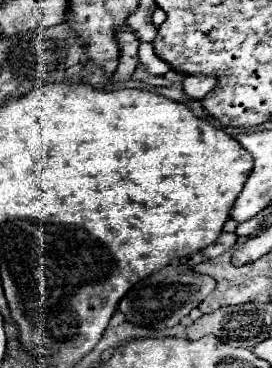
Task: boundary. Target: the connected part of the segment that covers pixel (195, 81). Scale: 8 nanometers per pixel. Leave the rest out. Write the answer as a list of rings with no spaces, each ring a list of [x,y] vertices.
[[[188,75],[184,79],[184,91],[192,99],[202,99],[208,91],[216,87],[216,77],[204,77],[204,75]]]

